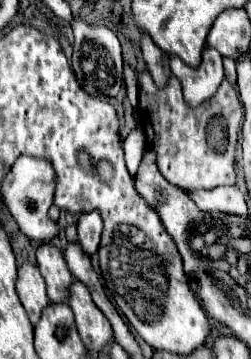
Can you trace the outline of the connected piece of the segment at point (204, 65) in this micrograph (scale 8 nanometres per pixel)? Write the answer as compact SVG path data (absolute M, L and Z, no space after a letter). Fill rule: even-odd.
M204 49L200 67L192 69L184 65L178 57L170 57L170 71L178 77L184 89L184 99L192 107L200 107L204 101L208 101L220 87L224 77L222 57L216 53L216 49Z

